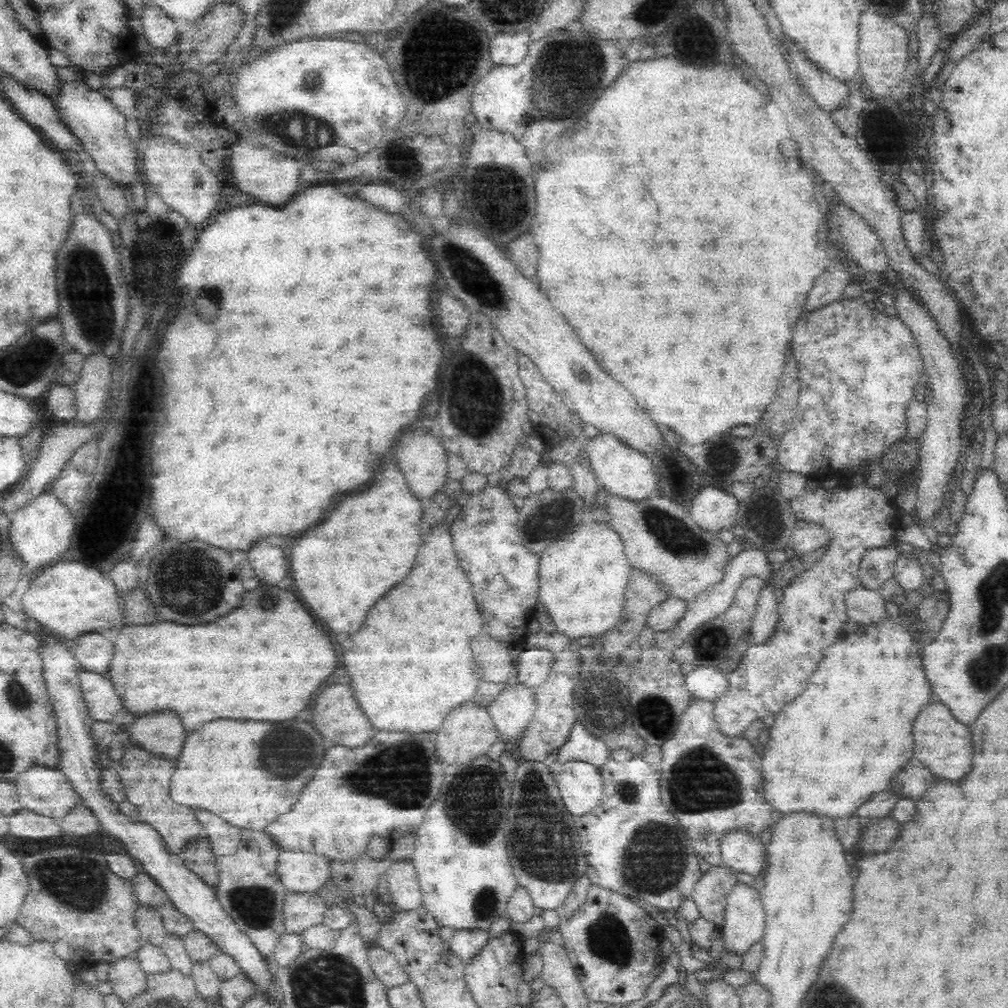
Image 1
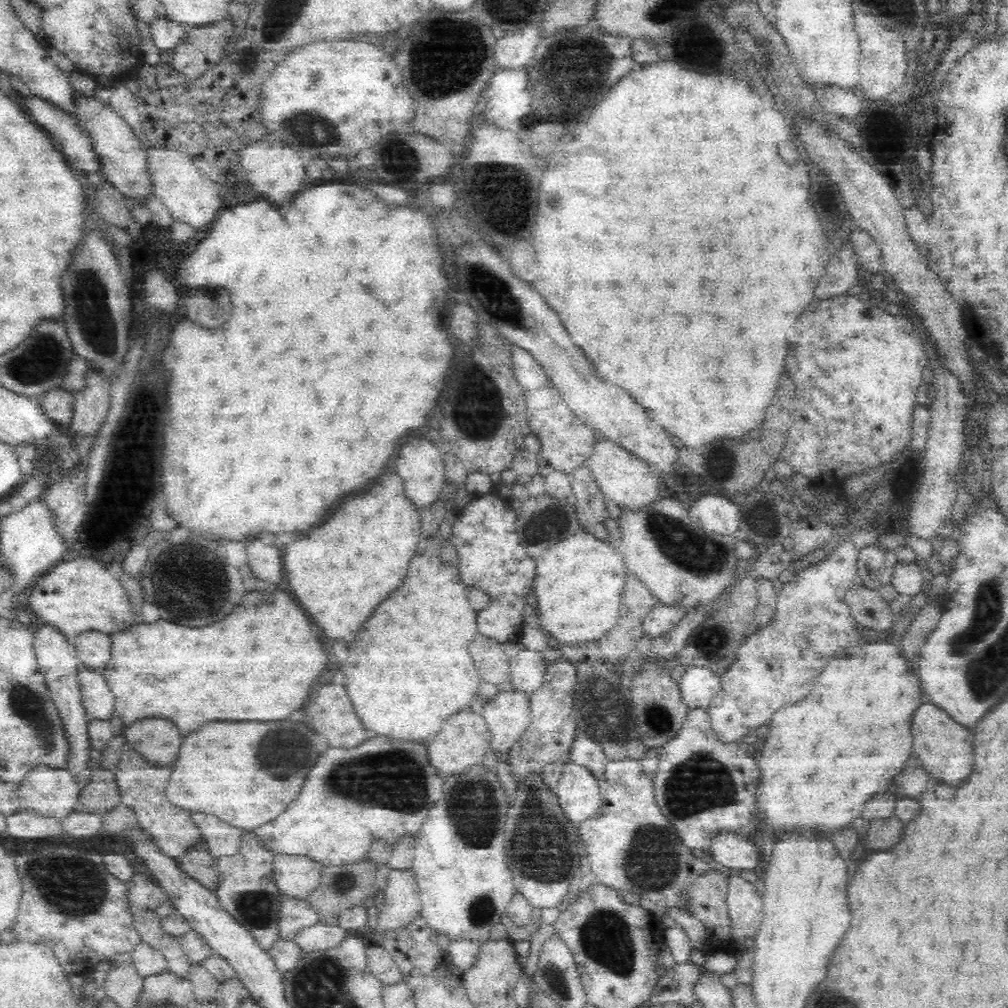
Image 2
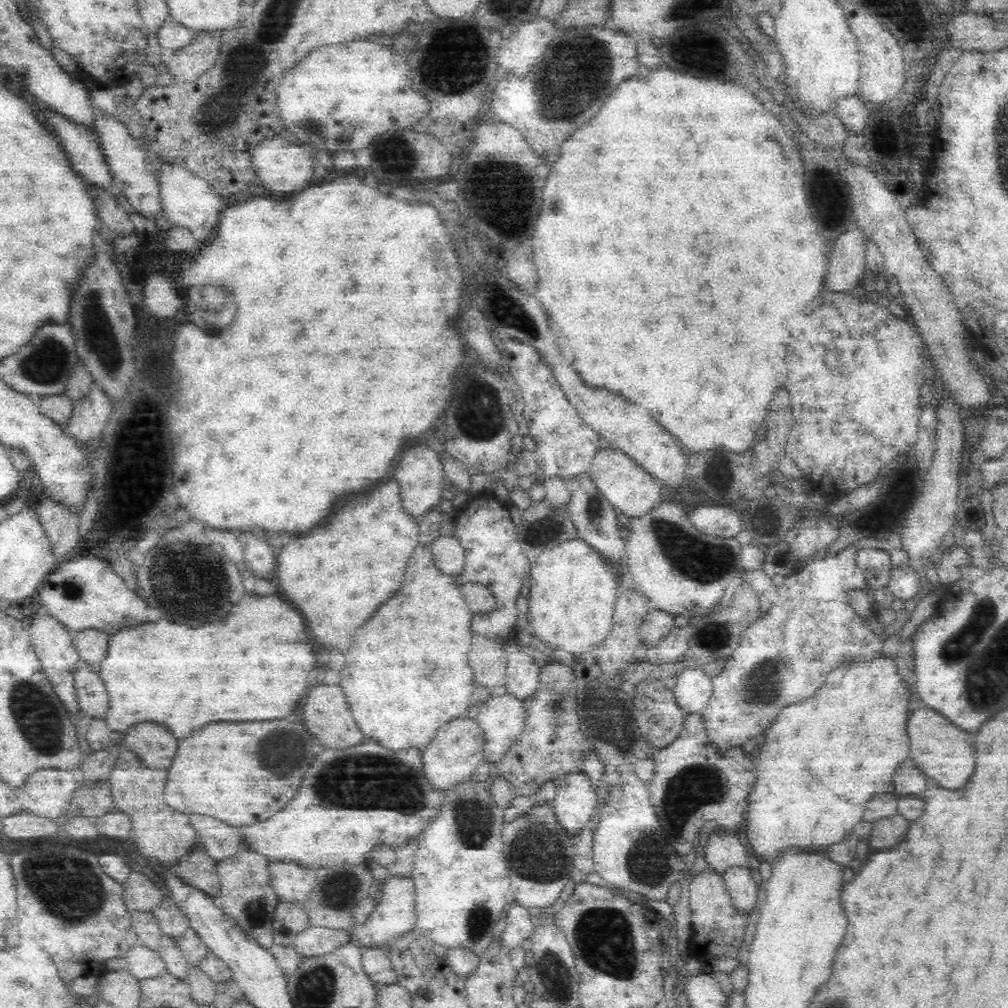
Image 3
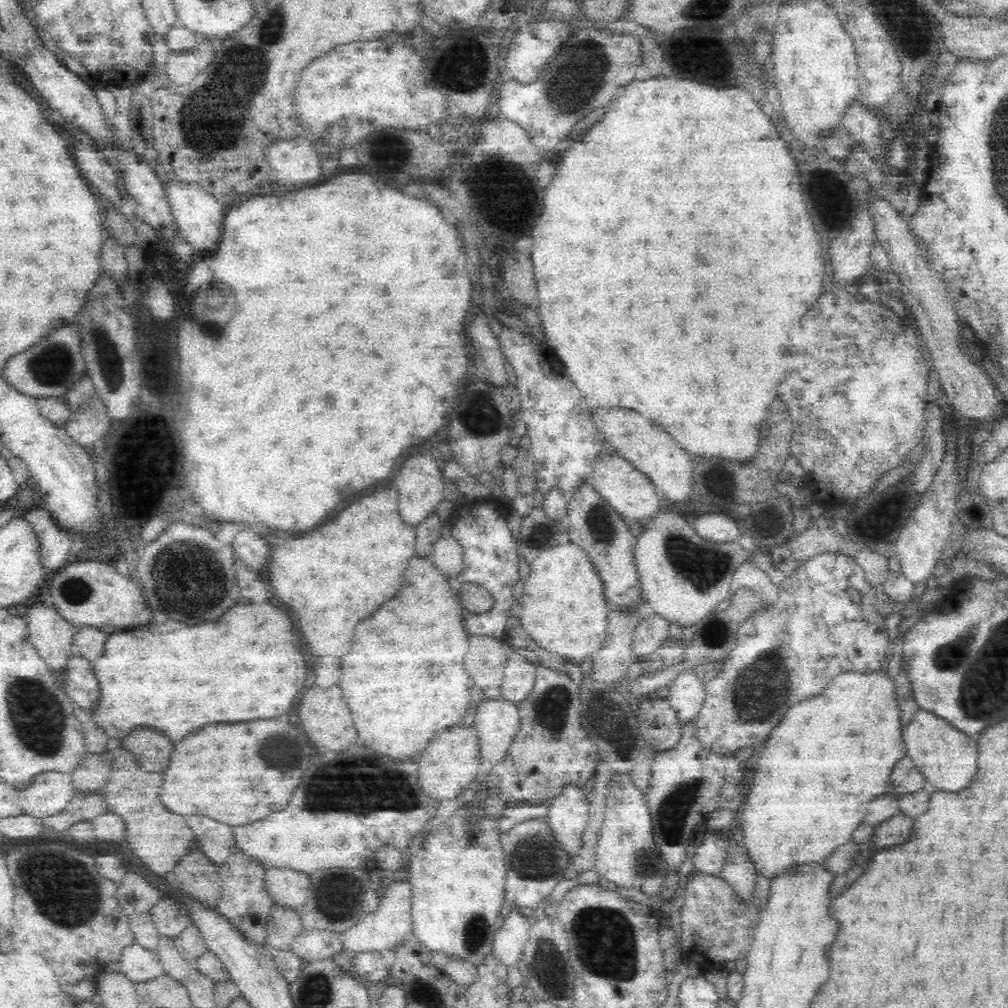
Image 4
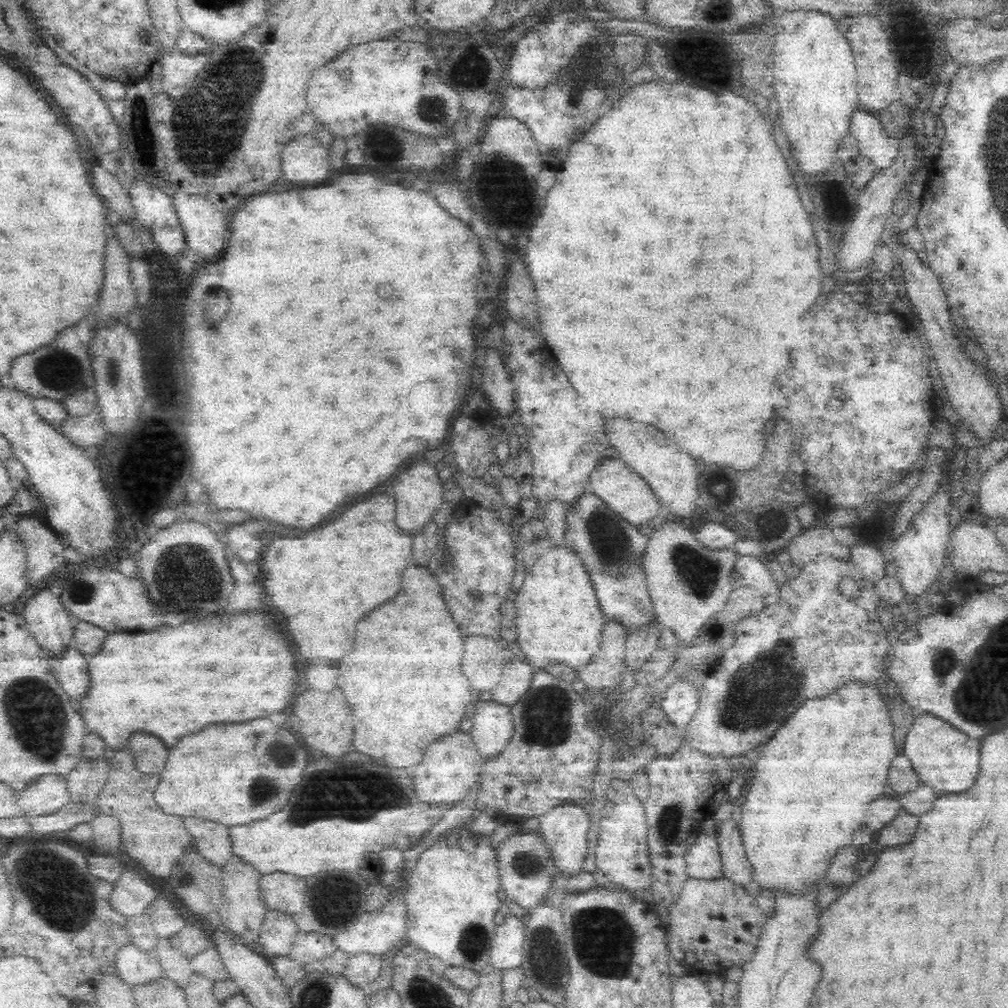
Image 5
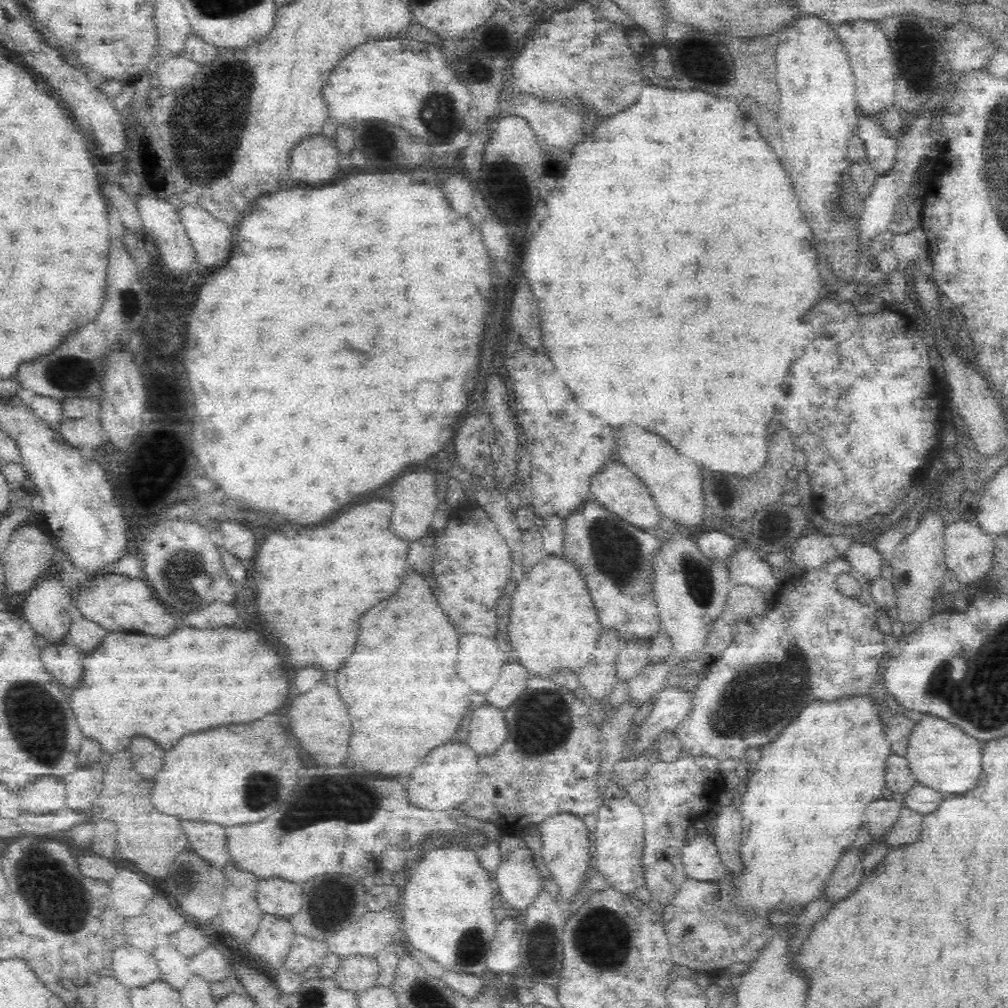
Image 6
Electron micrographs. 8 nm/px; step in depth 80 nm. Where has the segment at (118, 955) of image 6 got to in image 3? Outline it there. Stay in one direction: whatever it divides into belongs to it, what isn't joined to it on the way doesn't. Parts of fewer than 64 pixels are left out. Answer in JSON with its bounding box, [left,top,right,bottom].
[124,943,166,981]

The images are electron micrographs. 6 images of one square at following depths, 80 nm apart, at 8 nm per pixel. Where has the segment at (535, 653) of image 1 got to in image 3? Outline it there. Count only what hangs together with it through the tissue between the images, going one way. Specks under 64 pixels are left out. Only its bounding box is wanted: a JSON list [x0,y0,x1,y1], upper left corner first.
[504,645,539,701]

